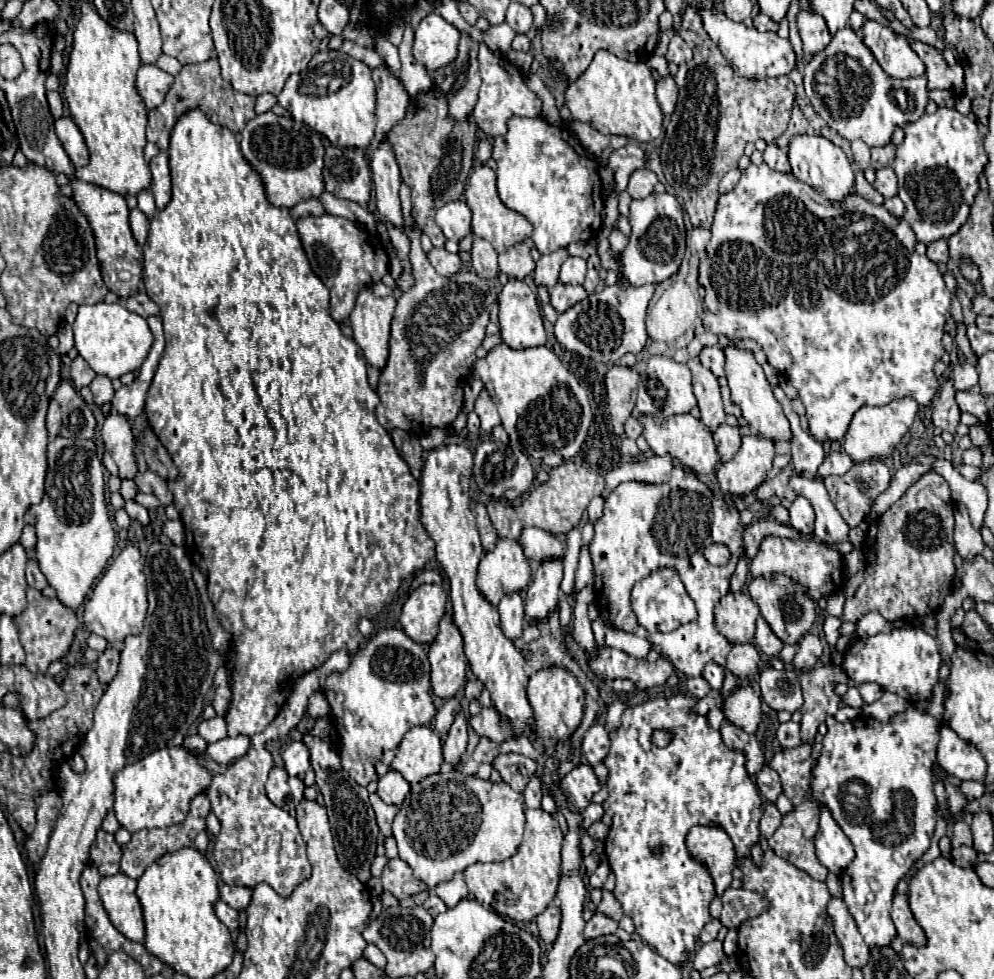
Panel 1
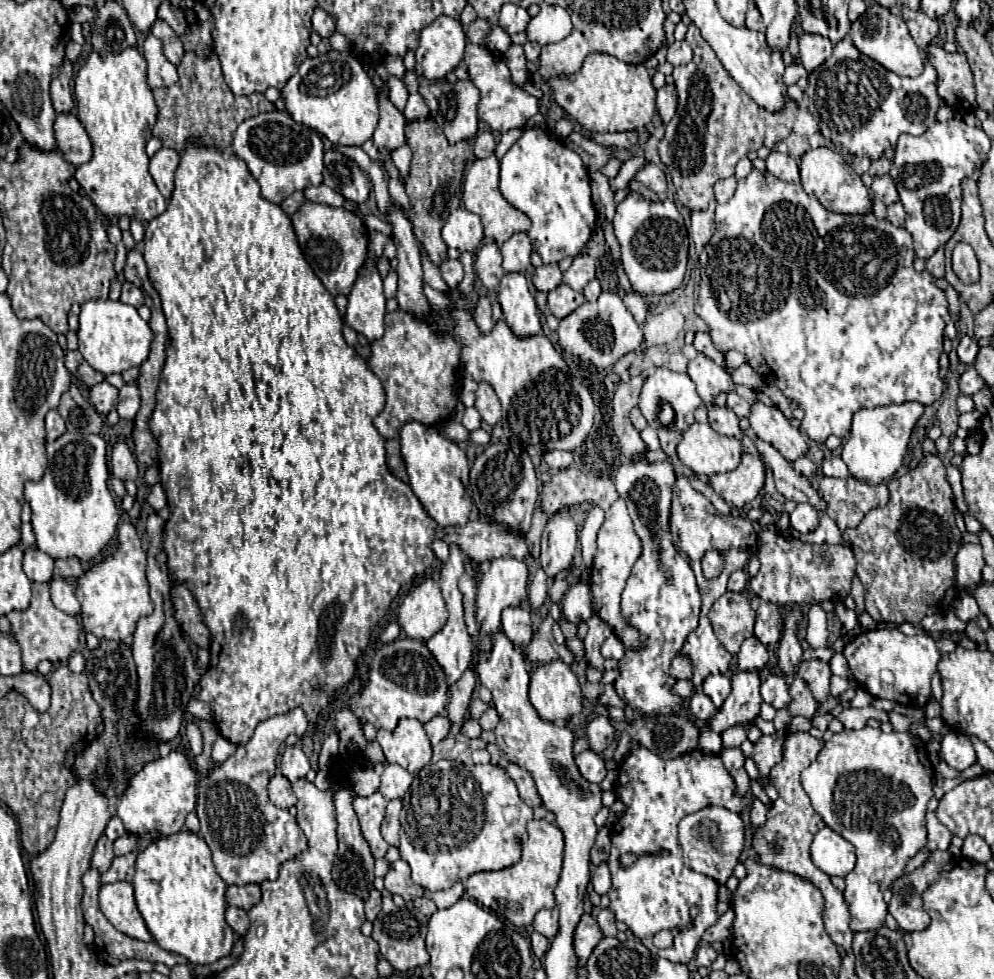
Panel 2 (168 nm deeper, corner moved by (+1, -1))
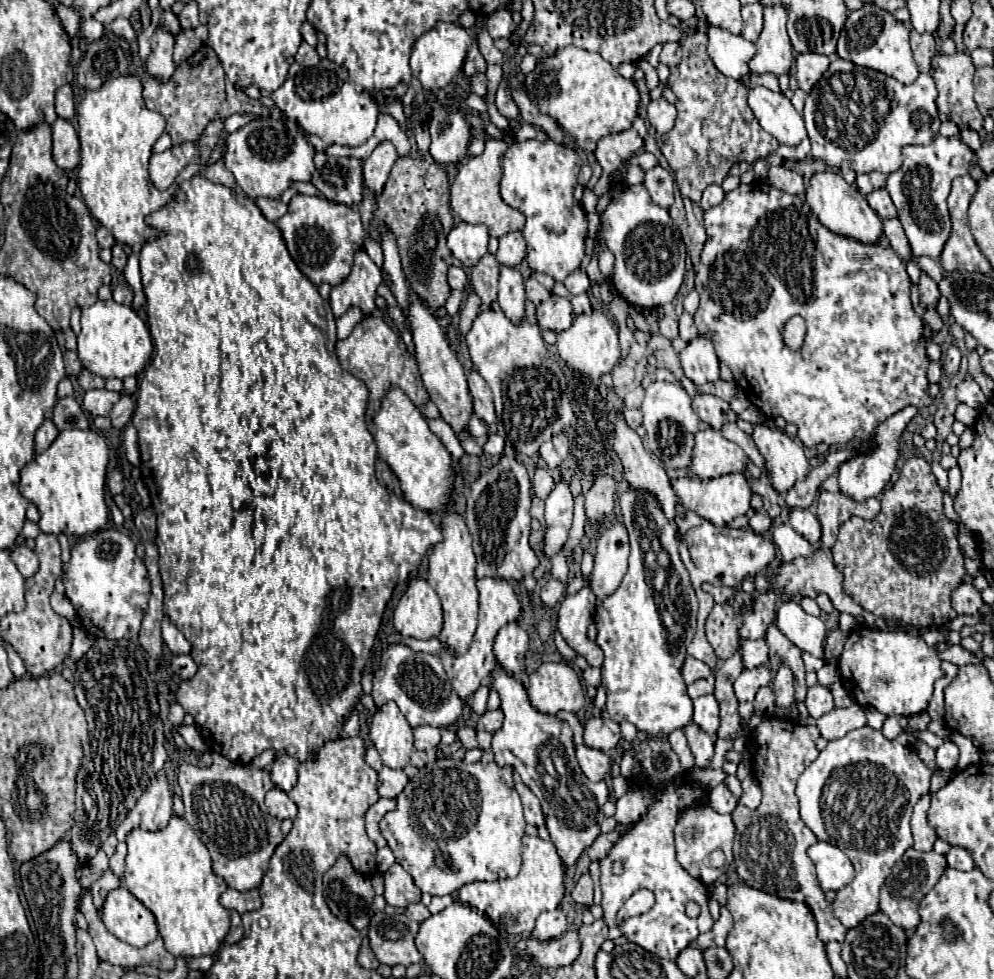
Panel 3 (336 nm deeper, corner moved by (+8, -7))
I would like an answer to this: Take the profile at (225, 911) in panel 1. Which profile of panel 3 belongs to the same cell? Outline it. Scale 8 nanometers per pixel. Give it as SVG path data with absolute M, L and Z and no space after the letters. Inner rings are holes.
M232 912L230 918L232 918L232 924L230 924L230 932L228 932L228 936L226 936L226 944L234 944L234 942L238 942L238 940L242 938L242 934L244 934L240 914L238 914L238 912Z

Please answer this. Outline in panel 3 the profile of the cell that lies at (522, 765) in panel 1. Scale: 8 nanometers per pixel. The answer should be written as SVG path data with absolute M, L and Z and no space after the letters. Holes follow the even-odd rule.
M520 778L514 780L514 782L516 782L516 792L520 794L520 800L522 800L522 804L524 804L524 818L526 818L526 822L528 822L528 824L534 824L534 826L544 824L544 814L542 814L542 810L540 810L538 798L530 792L528 786L522 784Z

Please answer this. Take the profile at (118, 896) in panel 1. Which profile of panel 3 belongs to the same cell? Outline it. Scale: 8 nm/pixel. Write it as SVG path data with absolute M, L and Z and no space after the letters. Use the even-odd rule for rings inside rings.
M124 886L112 890L102 906L100 918L108 932L132 946L146 946L158 938L152 912L144 908Z

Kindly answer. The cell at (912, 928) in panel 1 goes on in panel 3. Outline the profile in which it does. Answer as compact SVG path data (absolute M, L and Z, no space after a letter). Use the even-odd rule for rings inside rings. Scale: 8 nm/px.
M914 848L906 850L904 856L894 864L892 874L888 876L886 884L880 890L880 910L900 928L916 930L920 924L918 904L926 896L926 892L940 880L942 872L946 870L946 856L930 852L916 852Z

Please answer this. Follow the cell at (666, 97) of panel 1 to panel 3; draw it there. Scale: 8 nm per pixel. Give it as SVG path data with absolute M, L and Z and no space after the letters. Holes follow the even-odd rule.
M664 96L658 100L652 100L648 104L648 120L658 134L670 132L674 128L674 120L676 120L676 108Z

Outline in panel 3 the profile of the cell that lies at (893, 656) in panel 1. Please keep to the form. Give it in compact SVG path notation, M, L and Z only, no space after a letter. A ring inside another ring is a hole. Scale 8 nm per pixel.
M856 628L850 634L838 668L842 682L854 700L864 708L872 706L886 716L912 716L924 712L932 698L934 682L944 676L940 658L918 634L912 636L876 628Z

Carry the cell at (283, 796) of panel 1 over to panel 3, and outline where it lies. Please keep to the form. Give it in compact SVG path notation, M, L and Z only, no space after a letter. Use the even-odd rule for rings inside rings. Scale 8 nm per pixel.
M272 788L266 794L266 806L268 806L270 814L280 820L284 820L284 818L294 820L294 816L296 816L296 804L280 788Z

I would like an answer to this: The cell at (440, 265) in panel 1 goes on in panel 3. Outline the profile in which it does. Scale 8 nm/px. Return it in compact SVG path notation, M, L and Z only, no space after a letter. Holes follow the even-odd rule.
M450 266L450 268L448 268L448 284L450 284L452 290L454 290L454 288L464 290L466 284L468 284L468 278L466 278L464 270L462 270L462 268L454 268L454 266Z

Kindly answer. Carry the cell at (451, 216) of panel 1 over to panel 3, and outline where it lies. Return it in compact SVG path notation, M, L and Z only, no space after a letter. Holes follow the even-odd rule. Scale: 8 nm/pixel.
M458 222L448 234L448 248L462 262L462 266L472 268L486 254L488 238L490 236L484 224Z

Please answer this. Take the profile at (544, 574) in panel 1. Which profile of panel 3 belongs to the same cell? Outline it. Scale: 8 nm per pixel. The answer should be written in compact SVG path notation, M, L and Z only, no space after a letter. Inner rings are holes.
M558 482L550 496L546 498L546 532L544 532L544 554L548 558L556 556L568 540L568 530L572 526L574 500L566 482Z

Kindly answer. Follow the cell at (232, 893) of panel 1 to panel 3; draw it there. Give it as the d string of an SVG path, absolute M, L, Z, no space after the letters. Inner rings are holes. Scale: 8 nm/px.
M228 888L220 896L220 904L226 910L236 910L238 914L244 914L244 912L250 912L250 910L258 910L262 906L260 904L260 896L258 896L258 890L238 892L238 890L232 890L232 888Z

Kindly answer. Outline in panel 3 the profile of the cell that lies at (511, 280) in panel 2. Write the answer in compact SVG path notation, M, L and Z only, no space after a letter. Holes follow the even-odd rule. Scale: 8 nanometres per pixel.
M502 266L500 280L498 280L498 304L510 320L524 320L524 280L518 268Z

